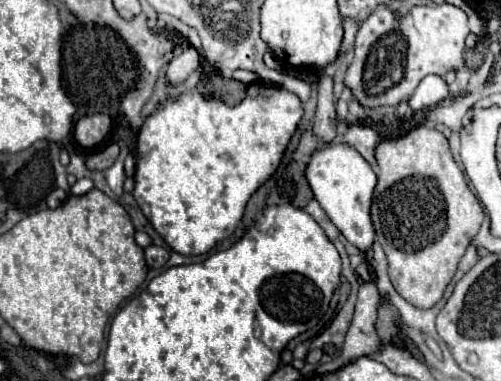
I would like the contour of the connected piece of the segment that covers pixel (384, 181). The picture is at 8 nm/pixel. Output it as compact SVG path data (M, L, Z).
M421 124L399 138L381 140L375 148L375 162L379 172L373 192L371 220L377 242L383 246L389 262L389 278L395 290L409 304L417 308L433 308L441 300L447 284L451 282L467 246L479 232L485 212L475 194L469 190L463 170L453 160L445 134L435 128L427 128L425 124Z

